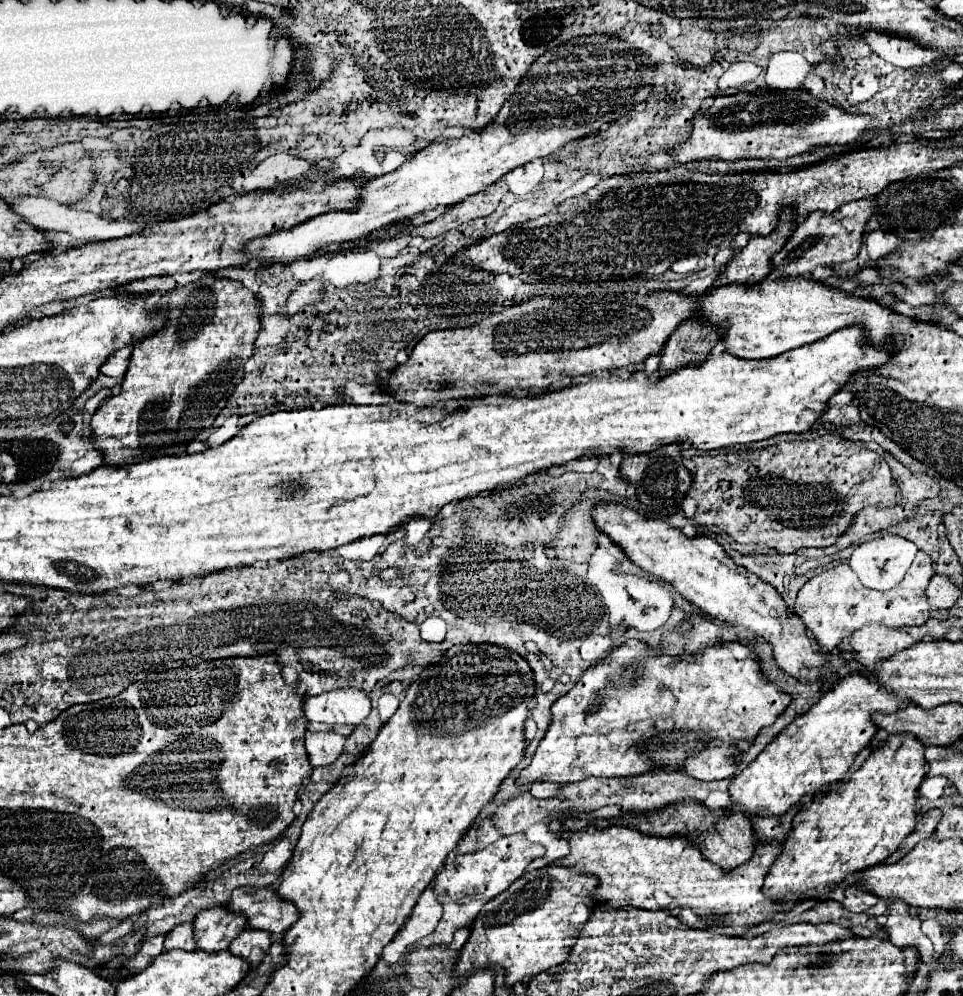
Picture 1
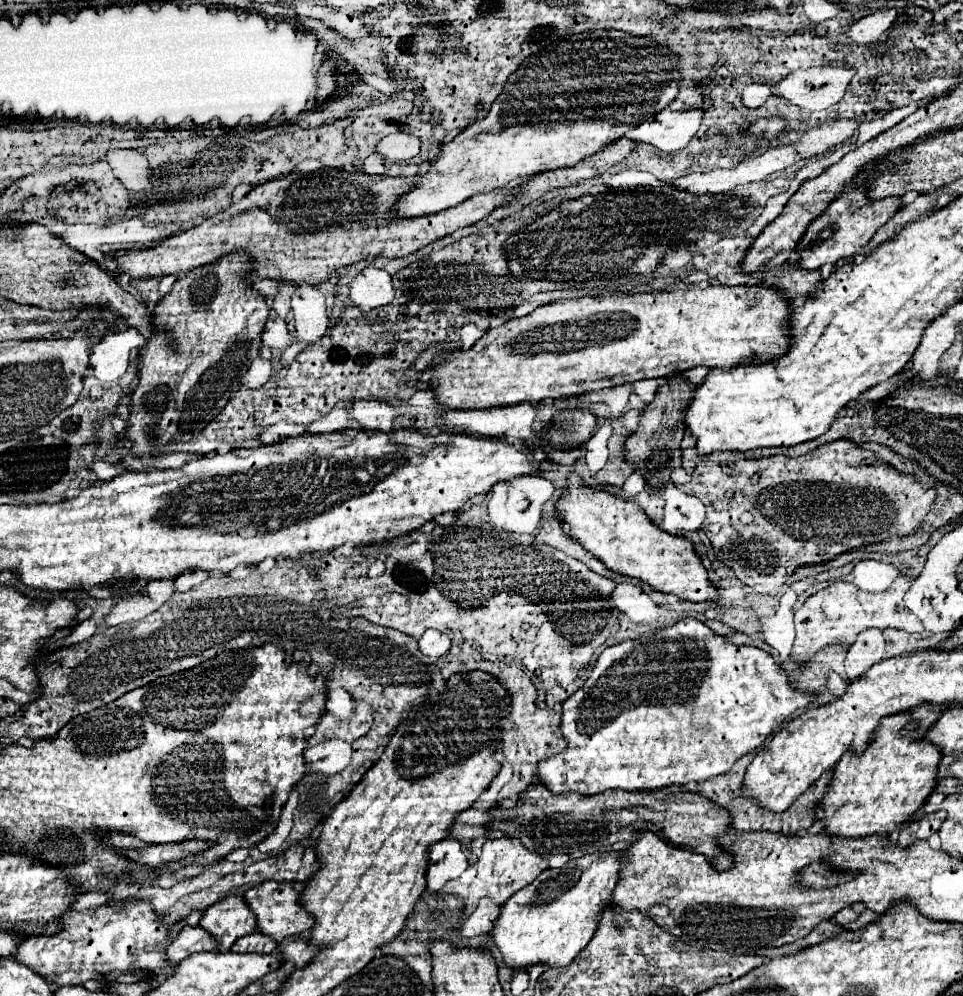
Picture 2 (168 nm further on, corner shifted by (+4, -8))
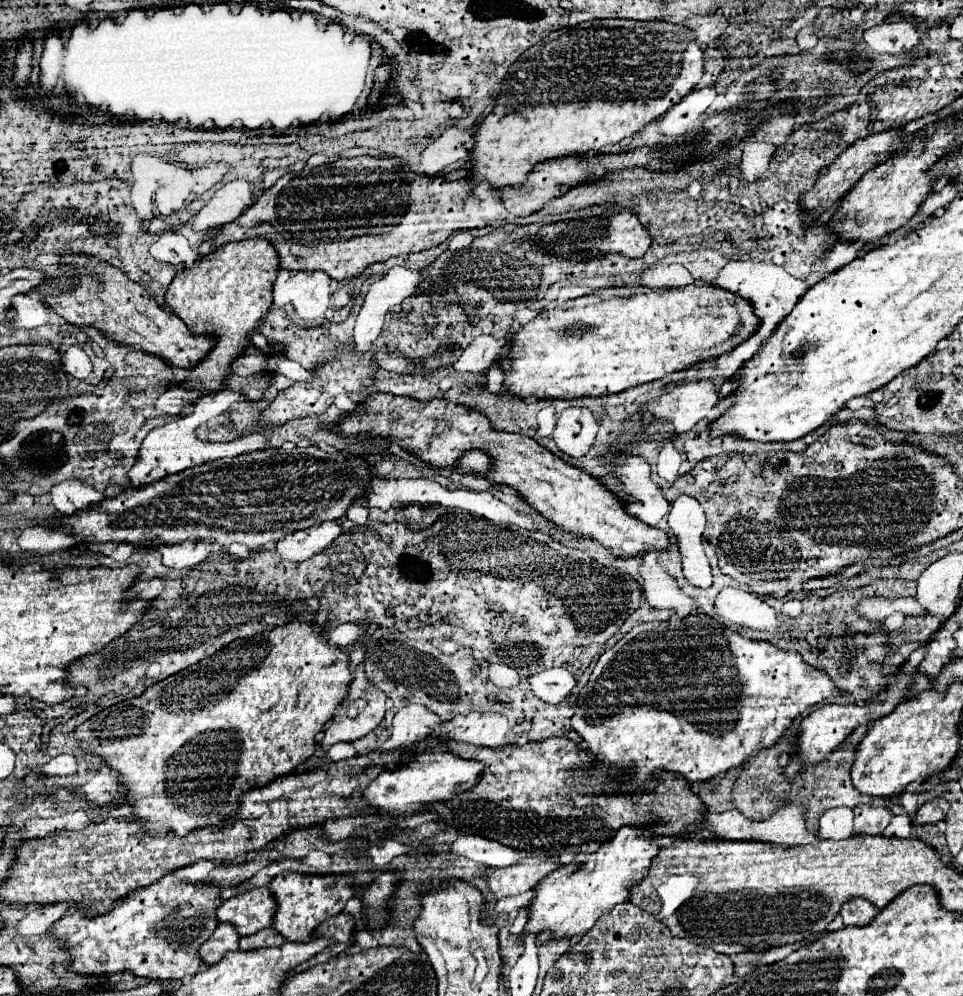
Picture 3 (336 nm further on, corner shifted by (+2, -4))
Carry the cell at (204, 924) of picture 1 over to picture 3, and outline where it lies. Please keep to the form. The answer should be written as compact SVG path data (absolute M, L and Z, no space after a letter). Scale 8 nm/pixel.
M254 888L242 892L218 906L216 916L220 922L230 922L240 936L254 934L272 926L276 902L268 888Z

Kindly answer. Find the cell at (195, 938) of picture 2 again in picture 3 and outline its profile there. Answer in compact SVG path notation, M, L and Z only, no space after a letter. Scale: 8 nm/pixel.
M218 924L216 930L212 932L212 936L204 944L200 944L198 954L200 954L202 962L210 966L210 964L218 962L218 958L222 954L226 954L230 950L238 950L238 940L240 940L240 936L234 930L234 926Z

